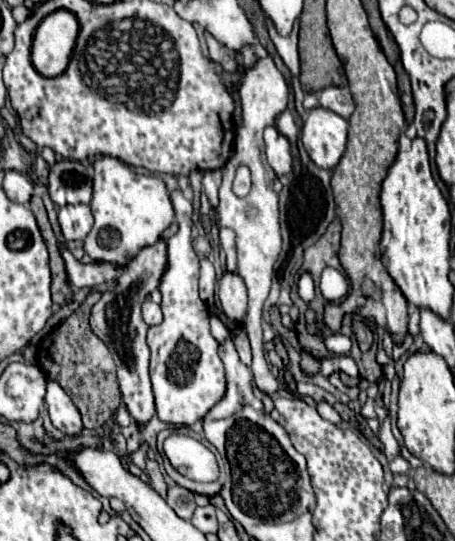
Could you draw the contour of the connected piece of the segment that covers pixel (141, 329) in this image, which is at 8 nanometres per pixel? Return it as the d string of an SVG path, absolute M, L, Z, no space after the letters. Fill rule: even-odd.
M158 239L154 245L144 247L122 269L122 275L114 281L110 289L102 293L102 299L92 307L92 315L90 315L90 329L106 343L106 347L112 351L112 357L116 361L122 403L126 405L130 417L140 427L144 427L156 415L154 395L148 377L148 357L150 357L150 349L146 343L148 325L144 323L140 309L142 303L150 297L150 293L160 287L166 267L168 267L168 245L164 239Z

